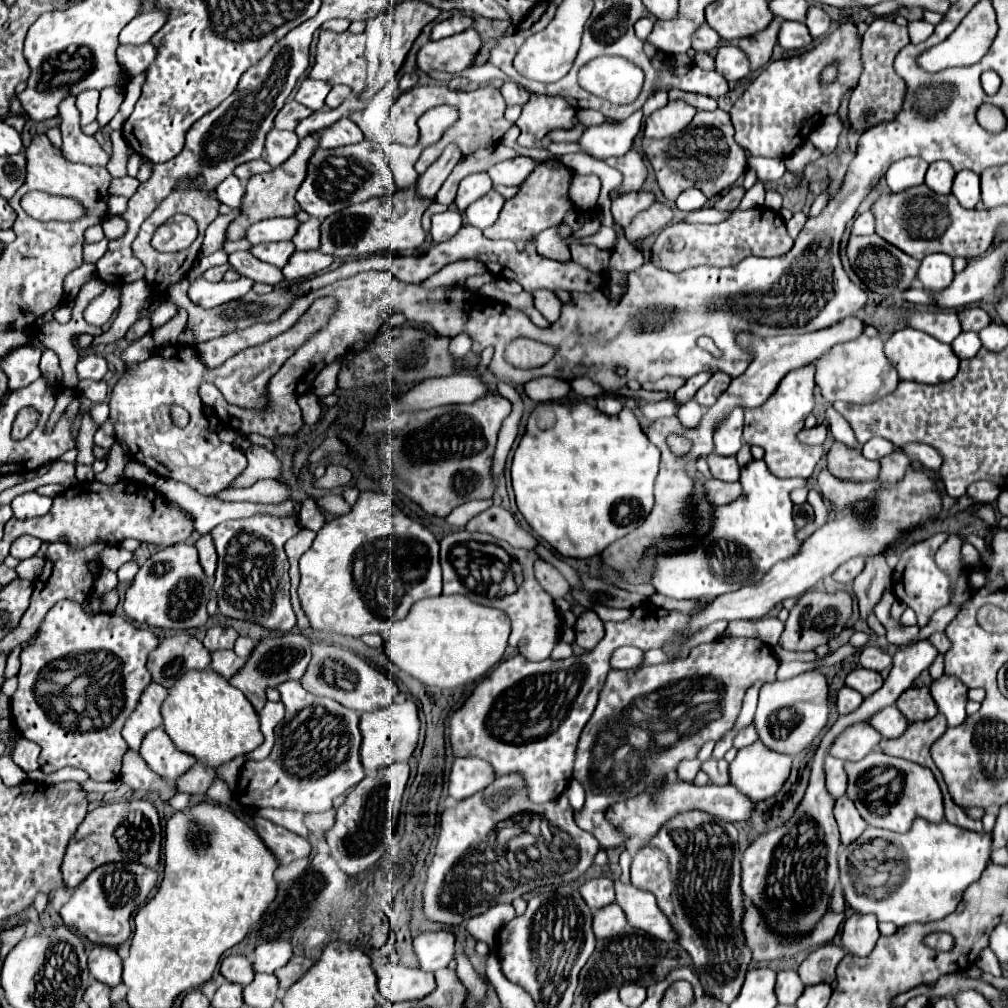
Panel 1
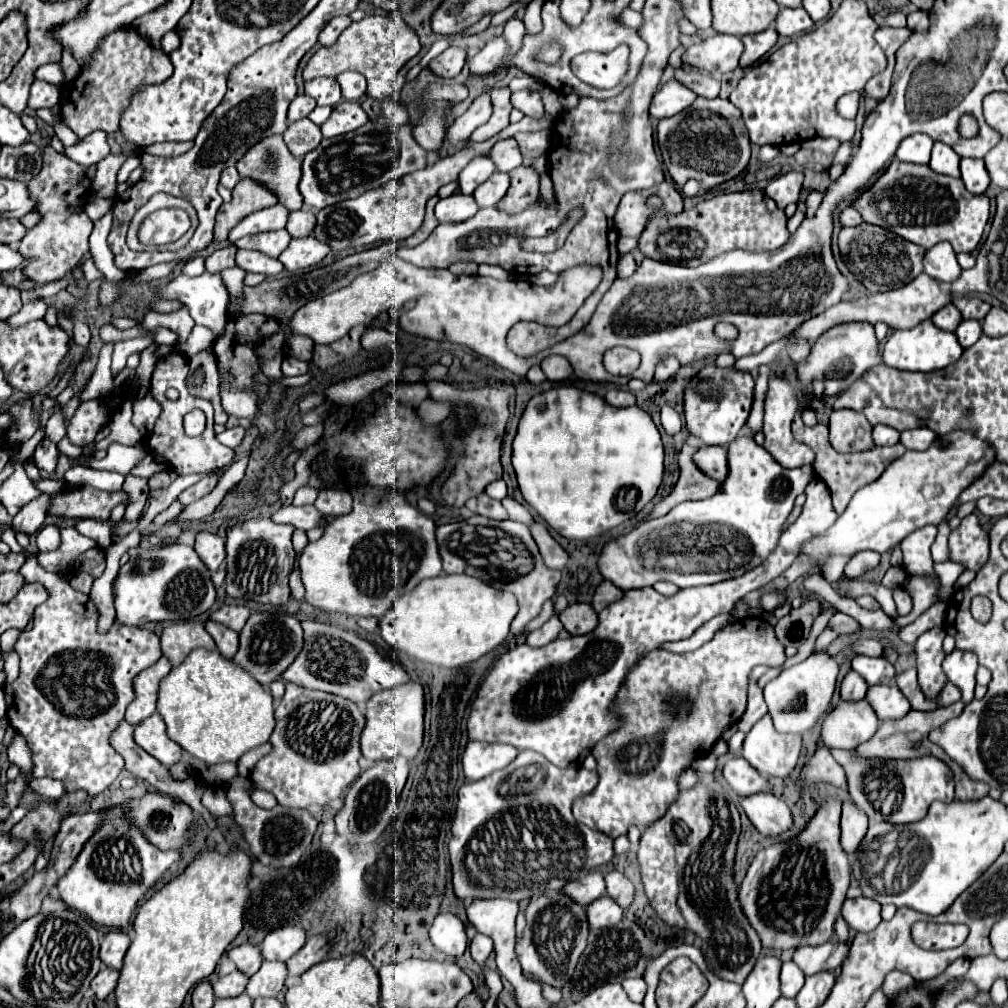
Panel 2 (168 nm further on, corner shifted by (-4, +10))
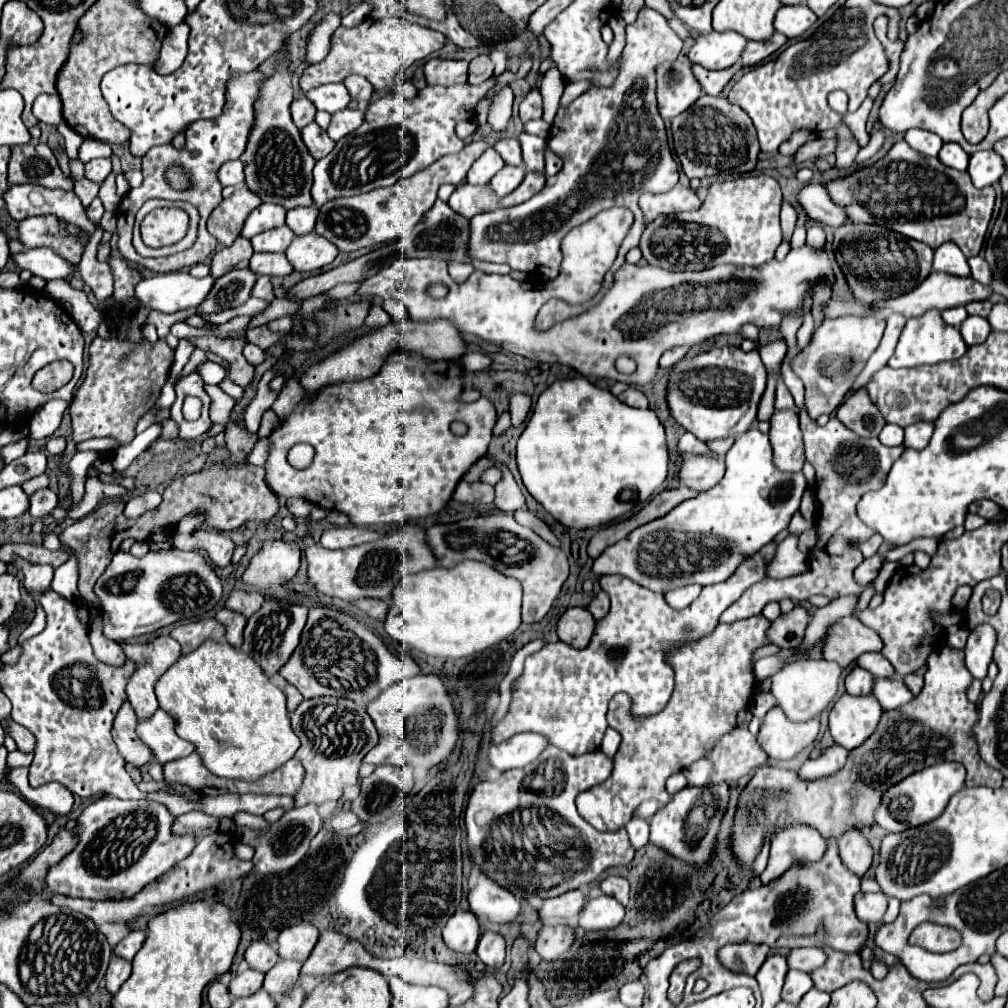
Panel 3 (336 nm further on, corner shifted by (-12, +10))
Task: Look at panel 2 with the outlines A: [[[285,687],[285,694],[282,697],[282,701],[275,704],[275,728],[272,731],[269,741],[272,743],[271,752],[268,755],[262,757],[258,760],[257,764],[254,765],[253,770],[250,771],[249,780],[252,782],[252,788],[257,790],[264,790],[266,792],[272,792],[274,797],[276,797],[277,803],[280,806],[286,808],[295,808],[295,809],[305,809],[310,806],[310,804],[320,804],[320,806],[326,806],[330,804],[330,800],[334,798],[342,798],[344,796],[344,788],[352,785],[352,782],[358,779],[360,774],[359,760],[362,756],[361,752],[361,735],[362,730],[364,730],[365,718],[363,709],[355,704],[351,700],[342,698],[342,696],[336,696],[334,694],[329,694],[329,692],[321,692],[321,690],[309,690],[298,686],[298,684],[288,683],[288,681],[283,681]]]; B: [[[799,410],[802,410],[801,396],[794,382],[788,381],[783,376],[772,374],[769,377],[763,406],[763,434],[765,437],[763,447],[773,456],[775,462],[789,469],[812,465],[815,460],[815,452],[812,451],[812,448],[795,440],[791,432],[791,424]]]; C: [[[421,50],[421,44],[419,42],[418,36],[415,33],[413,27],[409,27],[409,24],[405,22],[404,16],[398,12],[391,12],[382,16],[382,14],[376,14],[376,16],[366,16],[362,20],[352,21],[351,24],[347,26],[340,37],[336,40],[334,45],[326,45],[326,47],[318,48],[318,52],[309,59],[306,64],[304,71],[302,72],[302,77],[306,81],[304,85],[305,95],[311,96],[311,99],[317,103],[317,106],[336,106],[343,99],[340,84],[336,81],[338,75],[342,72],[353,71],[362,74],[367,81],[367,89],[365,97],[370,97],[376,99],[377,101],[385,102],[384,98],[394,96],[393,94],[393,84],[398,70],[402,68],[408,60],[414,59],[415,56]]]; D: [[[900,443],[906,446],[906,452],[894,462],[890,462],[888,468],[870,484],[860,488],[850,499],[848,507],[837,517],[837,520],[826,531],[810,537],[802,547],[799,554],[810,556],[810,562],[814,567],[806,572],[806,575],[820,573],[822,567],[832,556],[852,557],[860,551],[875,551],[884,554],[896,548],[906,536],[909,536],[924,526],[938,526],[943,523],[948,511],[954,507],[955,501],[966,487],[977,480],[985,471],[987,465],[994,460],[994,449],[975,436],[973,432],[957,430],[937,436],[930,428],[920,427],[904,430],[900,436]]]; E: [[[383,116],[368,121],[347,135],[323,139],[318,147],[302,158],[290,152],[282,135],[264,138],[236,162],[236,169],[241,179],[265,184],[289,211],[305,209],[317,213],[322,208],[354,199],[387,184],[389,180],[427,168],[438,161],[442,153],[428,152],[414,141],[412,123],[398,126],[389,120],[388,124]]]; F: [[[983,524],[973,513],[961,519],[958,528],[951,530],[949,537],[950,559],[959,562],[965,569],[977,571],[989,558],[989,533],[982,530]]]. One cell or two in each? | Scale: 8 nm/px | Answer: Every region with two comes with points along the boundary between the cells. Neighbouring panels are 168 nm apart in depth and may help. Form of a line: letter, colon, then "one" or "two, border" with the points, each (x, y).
A: one
B: one
C: two, border (335, 78), (331, 76), (318, 76), (306, 81)
D: two, border (937, 436), (924, 450), (906, 449)
E: two, border (301, 158), (298, 191), (302, 199), (303, 208)
F: one

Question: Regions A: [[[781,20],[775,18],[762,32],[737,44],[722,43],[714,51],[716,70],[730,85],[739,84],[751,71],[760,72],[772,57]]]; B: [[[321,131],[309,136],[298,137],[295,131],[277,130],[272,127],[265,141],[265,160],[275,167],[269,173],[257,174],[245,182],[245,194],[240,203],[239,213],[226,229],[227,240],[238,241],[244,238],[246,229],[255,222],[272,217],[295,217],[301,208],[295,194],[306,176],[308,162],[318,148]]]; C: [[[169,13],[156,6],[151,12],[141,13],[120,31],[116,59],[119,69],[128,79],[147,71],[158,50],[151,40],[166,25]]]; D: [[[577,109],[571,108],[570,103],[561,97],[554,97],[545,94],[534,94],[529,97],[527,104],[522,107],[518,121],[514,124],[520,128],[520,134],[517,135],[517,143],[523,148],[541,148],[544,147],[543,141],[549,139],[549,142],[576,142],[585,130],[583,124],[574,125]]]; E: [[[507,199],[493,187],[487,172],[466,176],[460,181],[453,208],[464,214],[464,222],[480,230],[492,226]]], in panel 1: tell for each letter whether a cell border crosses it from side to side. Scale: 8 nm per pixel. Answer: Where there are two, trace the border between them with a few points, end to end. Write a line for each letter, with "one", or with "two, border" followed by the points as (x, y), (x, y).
A: two, border (737, 44), (737, 47), (747, 58), (751, 70)
B: two, border (301, 137), (293, 154), (275, 167)
C: two, border (150, 43), (141, 43), (139, 45), (123, 43), (121, 45)
D: two, border (574, 126), (569, 129), (554, 128), (546, 137)
E: two, border (493, 188), (478, 197), (464, 213)

